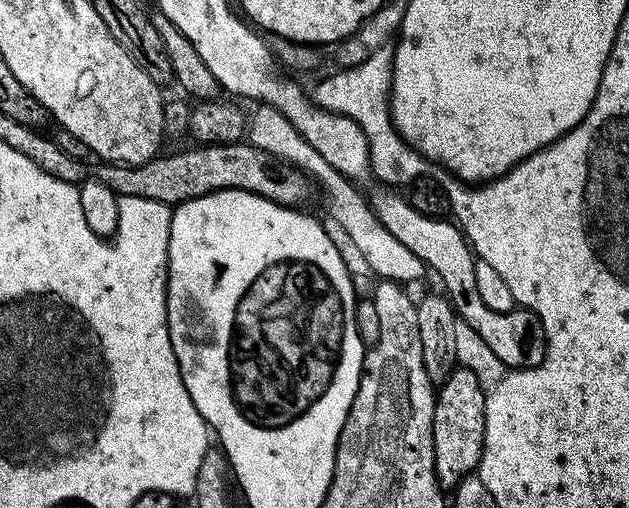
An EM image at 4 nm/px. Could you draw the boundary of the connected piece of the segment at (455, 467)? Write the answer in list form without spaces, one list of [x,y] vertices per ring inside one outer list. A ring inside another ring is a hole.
[[[457,368],[435,391],[432,439],[434,440],[434,472],[441,487],[454,488],[467,474],[477,473],[484,451],[486,432],[486,390],[478,384],[474,372]]]

